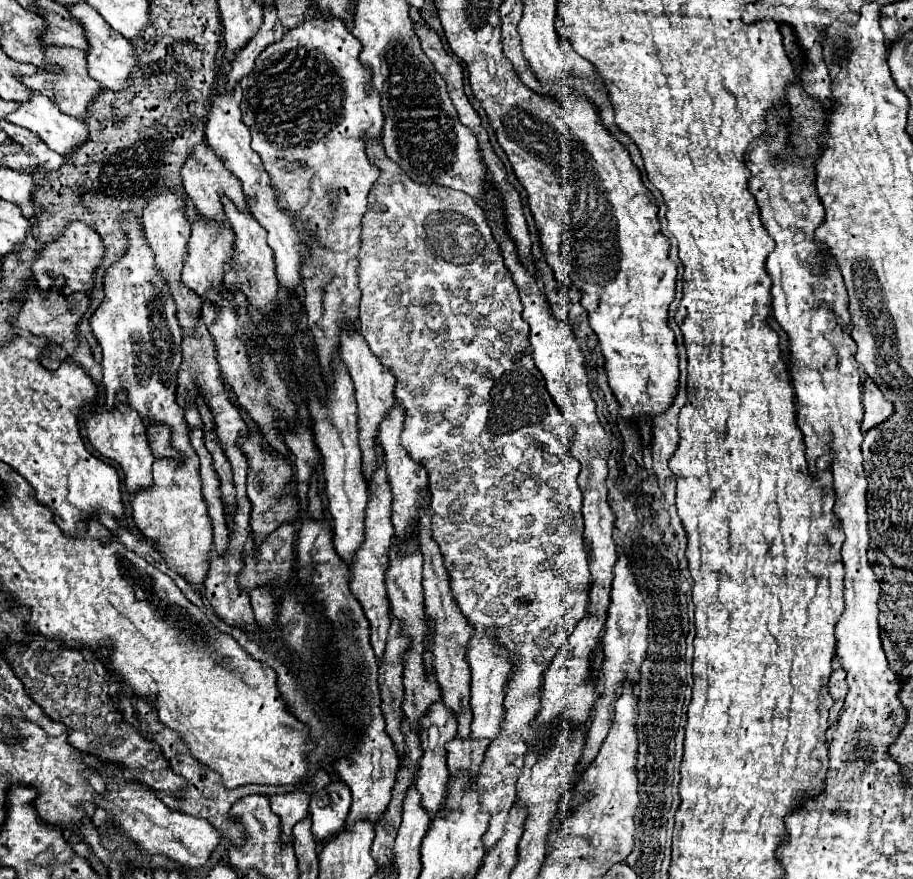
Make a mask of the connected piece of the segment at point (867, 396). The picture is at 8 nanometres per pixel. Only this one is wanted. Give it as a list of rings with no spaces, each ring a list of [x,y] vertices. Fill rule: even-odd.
[[[866,377],[866,381],[864,381],[862,433],[866,433],[868,429],[884,423],[892,413],[894,413],[894,405],[888,399],[884,399],[882,391],[874,385],[874,381],[870,381],[870,377]]]

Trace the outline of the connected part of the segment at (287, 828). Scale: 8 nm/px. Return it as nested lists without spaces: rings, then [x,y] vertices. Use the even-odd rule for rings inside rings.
[[[302,789],[270,797],[272,811],[282,821],[282,841],[284,843],[290,841],[288,837],[292,835],[292,827],[308,815],[308,803],[310,803],[310,795]]]

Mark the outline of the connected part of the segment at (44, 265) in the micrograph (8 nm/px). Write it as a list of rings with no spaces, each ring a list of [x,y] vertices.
[[[74,221],[72,225],[64,227],[64,231],[56,237],[56,241],[44,245],[38,251],[38,255],[36,255],[34,263],[32,263],[32,271],[34,271],[38,287],[42,291],[48,291],[50,283],[52,283],[48,271],[54,271],[56,275],[64,275],[68,285],[82,285],[80,289],[88,291],[88,289],[92,289],[94,269],[98,267],[102,255],[104,255],[104,247],[102,247],[102,241],[100,241],[98,233],[94,233],[94,229],[90,229],[88,225],[84,225],[80,221]]]

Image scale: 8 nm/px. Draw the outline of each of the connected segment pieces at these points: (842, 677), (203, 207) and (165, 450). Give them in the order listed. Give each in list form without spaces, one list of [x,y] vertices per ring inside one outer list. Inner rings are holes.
[[[838,669],[838,671],[834,671],[834,673],[830,675],[828,689],[830,689],[832,699],[844,699],[844,697],[846,697],[848,685],[846,685],[846,673],[844,673],[842,669]]]
[[[206,141],[194,145],[192,153],[184,161],[184,165],[182,165],[182,185],[184,185],[186,195],[192,199],[194,207],[198,209],[198,213],[204,215],[204,217],[210,217],[210,219],[216,219],[216,221],[224,221],[224,209],[222,209],[222,203],[220,203],[220,195],[228,195],[238,209],[246,209],[244,193],[242,193],[238,177],[232,175],[226,169],[222,157],[216,155],[214,149]]]
[[[150,423],[148,434],[151,440],[151,448],[154,457],[166,457],[166,459],[178,459],[178,451],[172,447],[170,439],[170,427],[162,423]]]

